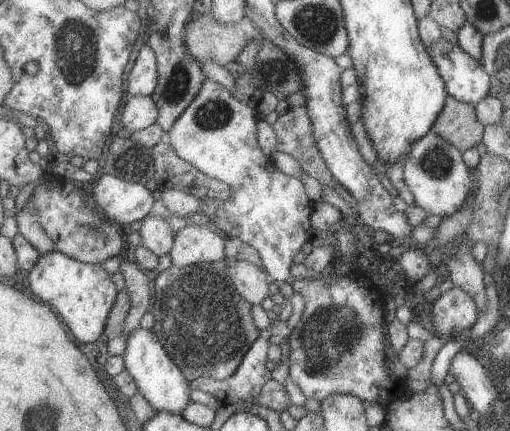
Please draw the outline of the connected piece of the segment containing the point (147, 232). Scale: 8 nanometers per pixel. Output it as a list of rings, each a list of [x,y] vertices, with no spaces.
[[[144,218],[138,232],[142,237],[143,245],[156,255],[168,255],[173,250],[176,233],[168,219]]]

